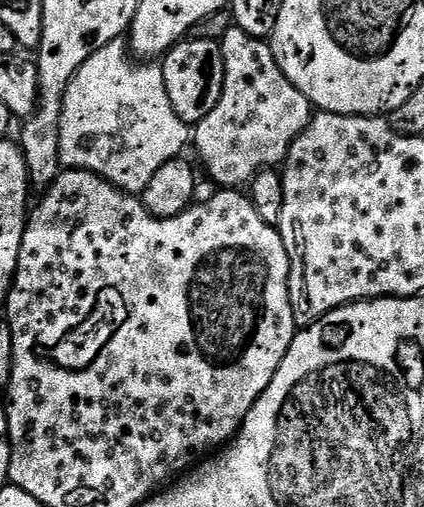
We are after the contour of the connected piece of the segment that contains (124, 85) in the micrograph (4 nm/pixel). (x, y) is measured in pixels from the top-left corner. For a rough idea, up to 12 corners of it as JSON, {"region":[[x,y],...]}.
{"region":[[124,39],[67,86],[61,163],[140,194],[190,129]]}

